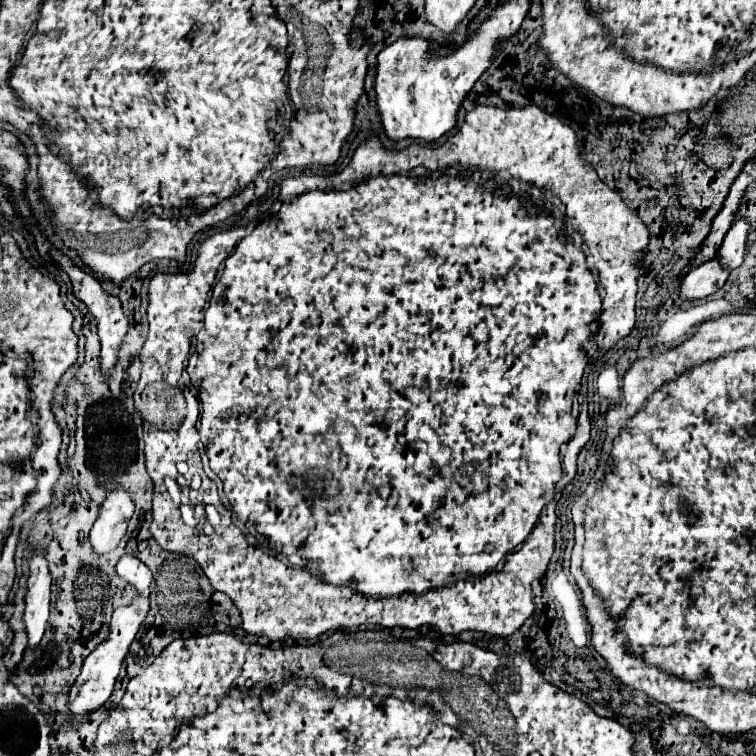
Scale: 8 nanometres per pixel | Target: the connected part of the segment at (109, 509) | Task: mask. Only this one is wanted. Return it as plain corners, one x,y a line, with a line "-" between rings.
113,491
101,505
99,519
95,521
89,543
93,553
103,555
113,551
119,541
125,537
127,523
133,515
133,501
125,491

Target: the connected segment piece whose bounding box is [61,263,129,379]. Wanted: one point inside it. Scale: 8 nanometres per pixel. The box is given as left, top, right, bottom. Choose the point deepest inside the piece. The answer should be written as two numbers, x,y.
113,325

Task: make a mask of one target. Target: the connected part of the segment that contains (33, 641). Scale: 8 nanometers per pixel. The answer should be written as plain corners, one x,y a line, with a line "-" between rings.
41,555
31,557
31,575
27,581
25,595
25,631
27,631
27,647
35,647
47,627
49,619
49,595
51,595
51,575
47,563

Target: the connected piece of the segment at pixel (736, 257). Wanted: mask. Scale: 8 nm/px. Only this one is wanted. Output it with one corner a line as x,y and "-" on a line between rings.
745,217
735,219
735,223
731,225
731,229
727,231
719,253
721,253
721,261
725,267
735,269
741,265
743,255
745,255
745,243
747,243
747,235
751,231
751,223

